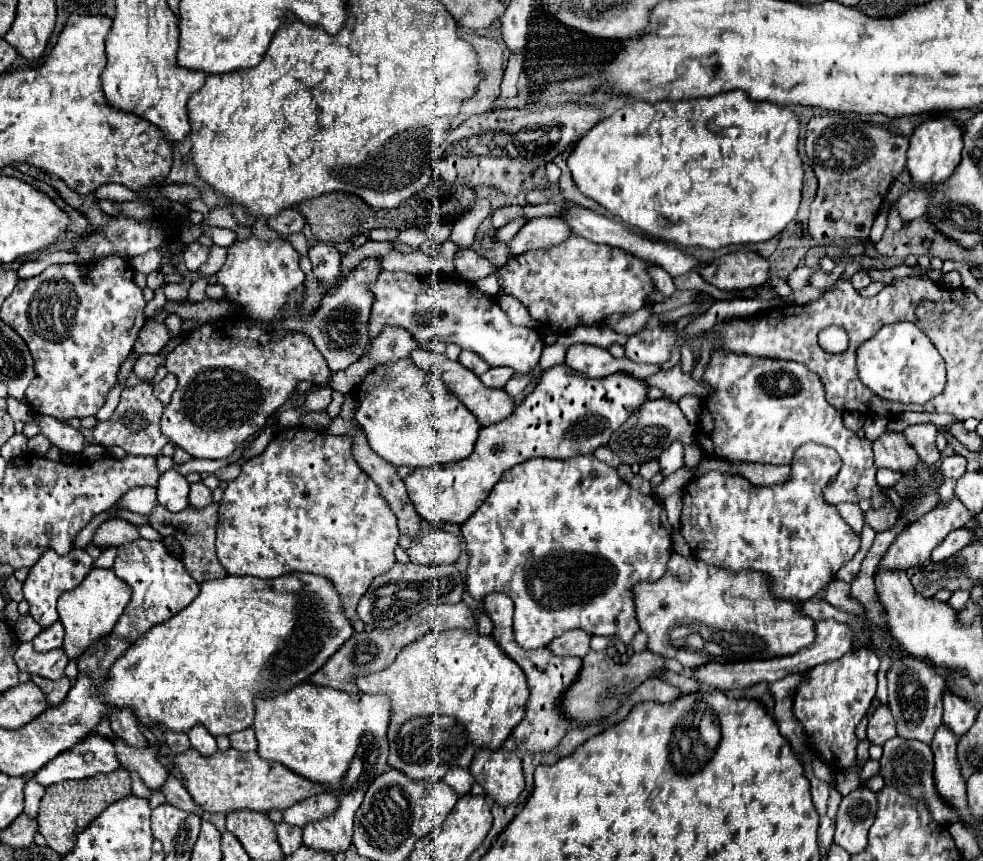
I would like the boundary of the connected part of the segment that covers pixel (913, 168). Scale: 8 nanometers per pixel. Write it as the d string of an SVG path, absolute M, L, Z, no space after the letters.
M948 117L928 119L920 127L916 127L910 137L910 147L906 151L908 155L906 169L918 187L940 185L944 183L944 179L952 175L952 171L956 171L960 163L960 153L962 153L962 129Z

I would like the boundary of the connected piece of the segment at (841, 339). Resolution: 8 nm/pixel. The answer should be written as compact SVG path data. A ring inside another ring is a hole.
M826 327L820 331L820 345L828 353L842 353L848 345L848 337L842 327Z

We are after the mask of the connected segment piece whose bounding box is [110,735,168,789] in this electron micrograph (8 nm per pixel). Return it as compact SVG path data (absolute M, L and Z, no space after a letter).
M118 735L110 739L110 743L116 747L116 755L120 759L120 767L128 769L128 771L138 771L140 779L144 779L146 787L150 789L160 789L162 783L166 781L166 767L154 757L154 753L150 749L144 751L136 751L136 747L128 747L128 743L124 743Z

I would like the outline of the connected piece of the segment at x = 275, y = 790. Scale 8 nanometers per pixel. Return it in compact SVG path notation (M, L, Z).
M186 749L184 753L170 753L174 767L184 777L184 787L192 795L194 803L210 813L230 813L236 809L250 811L270 811L290 807L310 795L322 793L324 787L310 783L308 779L294 775L290 769L282 767L276 761L262 759L256 751L218 751L216 755L202 757L196 749Z

